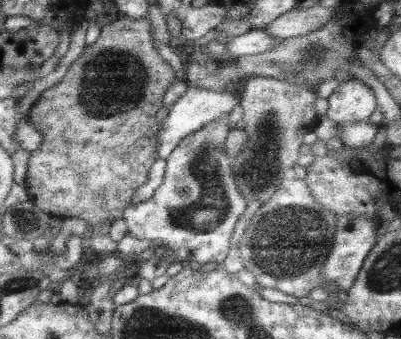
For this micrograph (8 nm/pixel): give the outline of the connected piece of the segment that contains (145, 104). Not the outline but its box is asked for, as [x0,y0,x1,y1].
[22,16,176,228]

